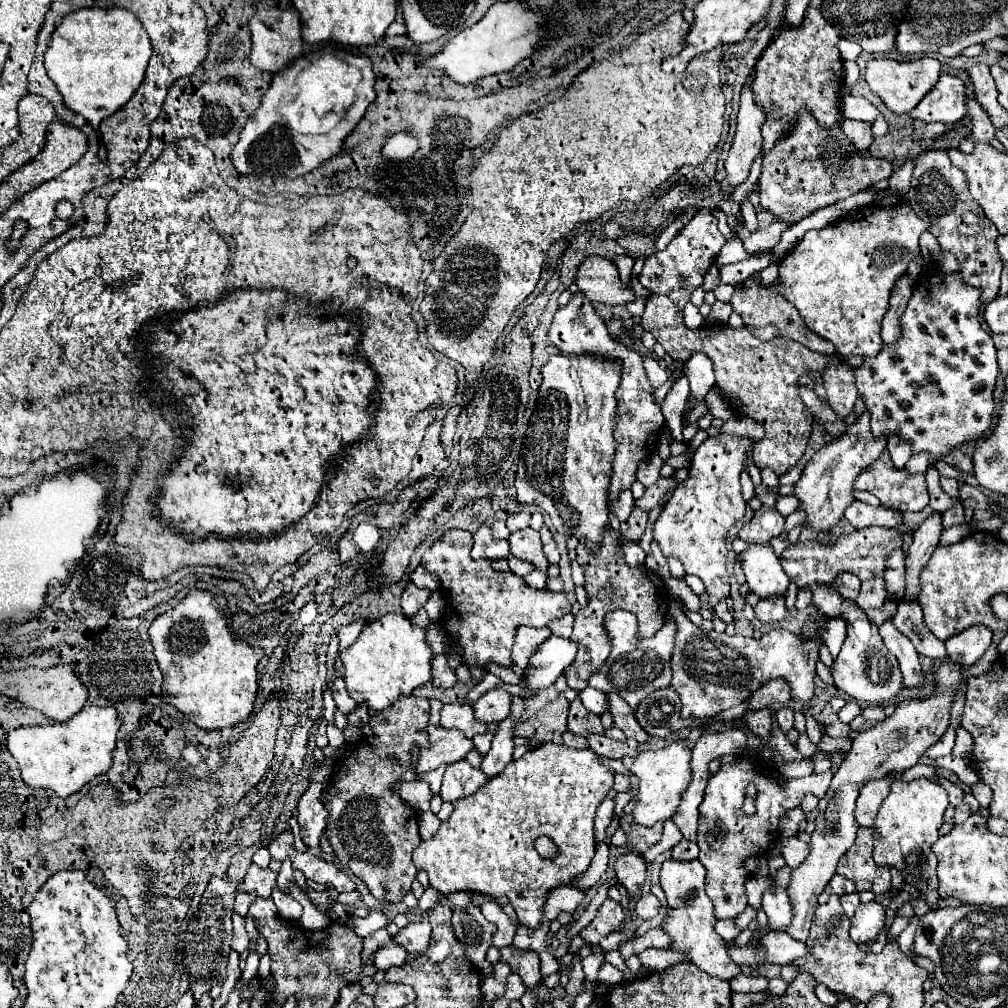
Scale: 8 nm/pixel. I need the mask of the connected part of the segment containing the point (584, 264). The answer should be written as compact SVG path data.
M589 255L579 263L575 283L589 301L619 305L635 299L631 287L621 283L617 267L599 255Z

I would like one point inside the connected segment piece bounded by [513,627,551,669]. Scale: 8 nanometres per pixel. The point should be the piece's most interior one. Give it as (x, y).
(528, 639)

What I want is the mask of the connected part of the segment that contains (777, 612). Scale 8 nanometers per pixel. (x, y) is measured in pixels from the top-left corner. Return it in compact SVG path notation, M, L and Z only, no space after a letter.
M775 595L769 599L761 599L755 605L755 615L759 621L779 621L787 615L785 595Z

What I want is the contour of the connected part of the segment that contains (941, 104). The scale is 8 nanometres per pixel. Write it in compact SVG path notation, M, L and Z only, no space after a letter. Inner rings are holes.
M941 73L937 85L909 111L911 119L921 119L925 123L941 121L953 125L965 117L965 85L959 77Z

